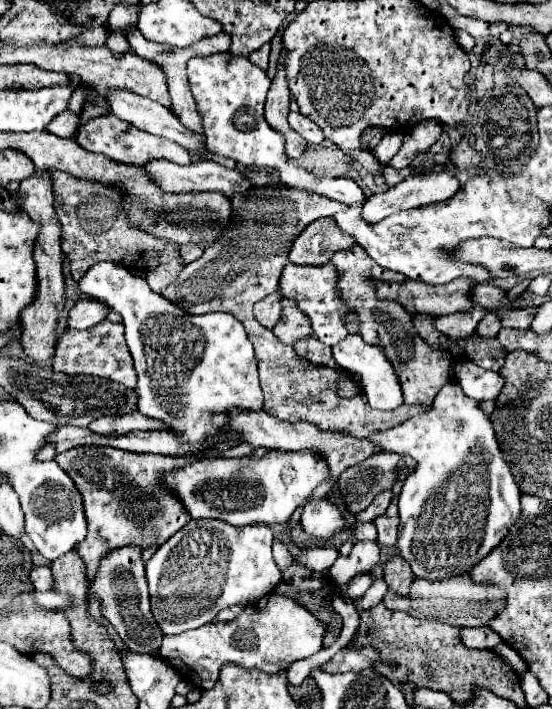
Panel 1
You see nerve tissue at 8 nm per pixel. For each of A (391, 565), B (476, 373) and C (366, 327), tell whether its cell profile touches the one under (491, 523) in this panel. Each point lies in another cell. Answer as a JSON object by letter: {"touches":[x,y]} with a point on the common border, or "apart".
{"A":{"touches":[408,564]},"B":{"touches":[465,392]},"C":{"touches":[439,390]}}

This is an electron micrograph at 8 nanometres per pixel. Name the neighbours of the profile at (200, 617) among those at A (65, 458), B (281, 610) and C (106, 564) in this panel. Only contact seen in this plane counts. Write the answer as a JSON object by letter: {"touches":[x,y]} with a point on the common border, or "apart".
{"A":{"touches":[173,534]},"B":{"touches":[187,629]},"C":{"touches":[150,602]}}

